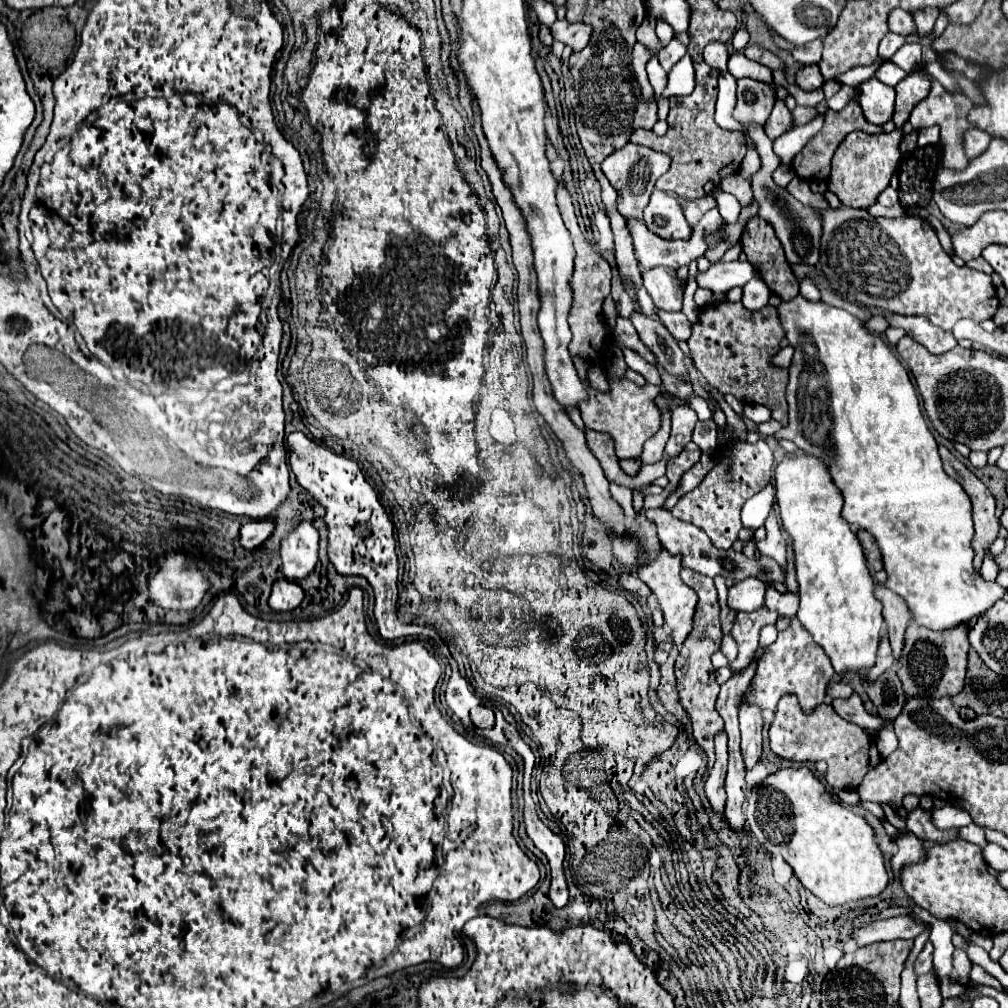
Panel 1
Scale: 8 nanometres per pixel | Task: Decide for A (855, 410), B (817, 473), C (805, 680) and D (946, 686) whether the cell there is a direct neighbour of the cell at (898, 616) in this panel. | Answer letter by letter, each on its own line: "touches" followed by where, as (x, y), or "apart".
A: touches (901, 598)
B: touches (881, 607)
C: apart
D: touches (904, 640)

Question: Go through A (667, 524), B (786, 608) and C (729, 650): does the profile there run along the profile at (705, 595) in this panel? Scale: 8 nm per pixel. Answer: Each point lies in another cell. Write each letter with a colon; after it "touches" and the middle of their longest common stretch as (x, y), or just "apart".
A: touches (698, 572)
B: apart
C: touches (720, 642)

